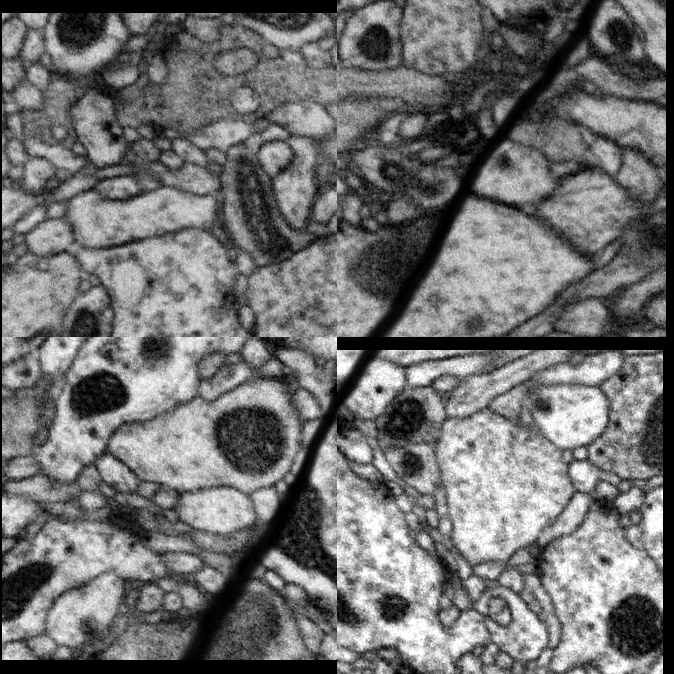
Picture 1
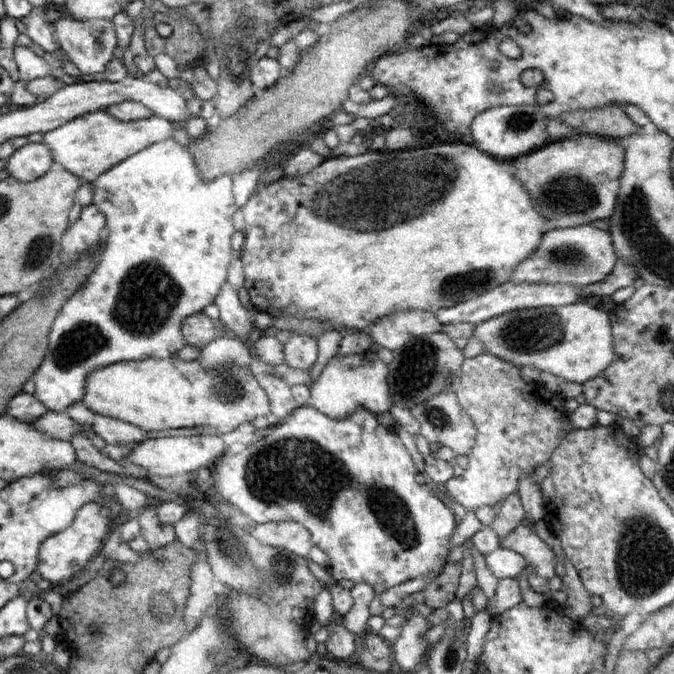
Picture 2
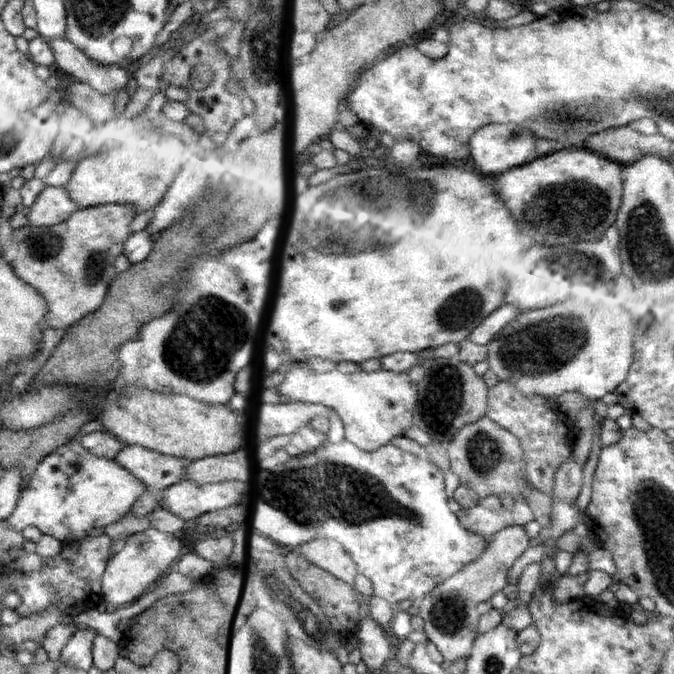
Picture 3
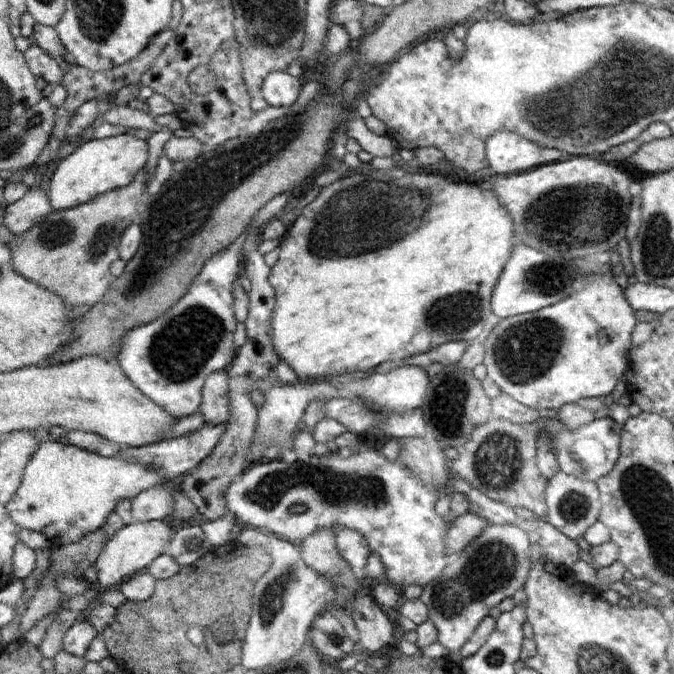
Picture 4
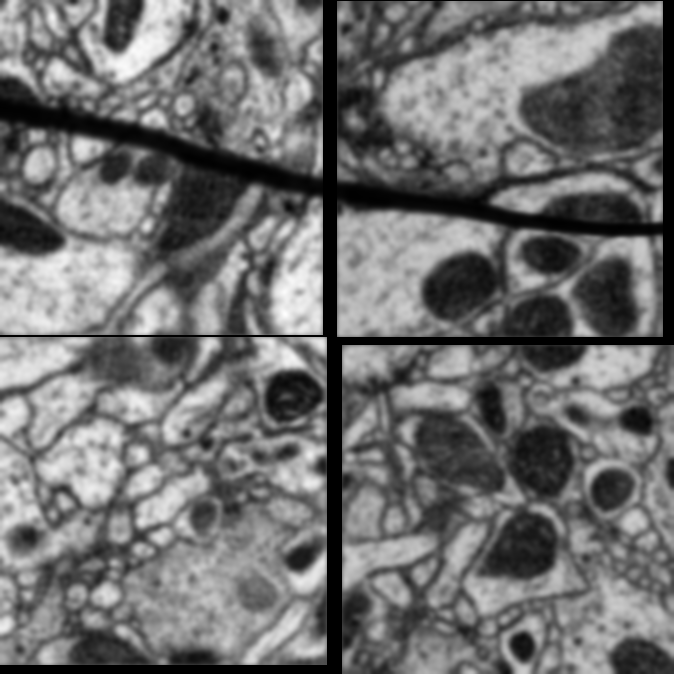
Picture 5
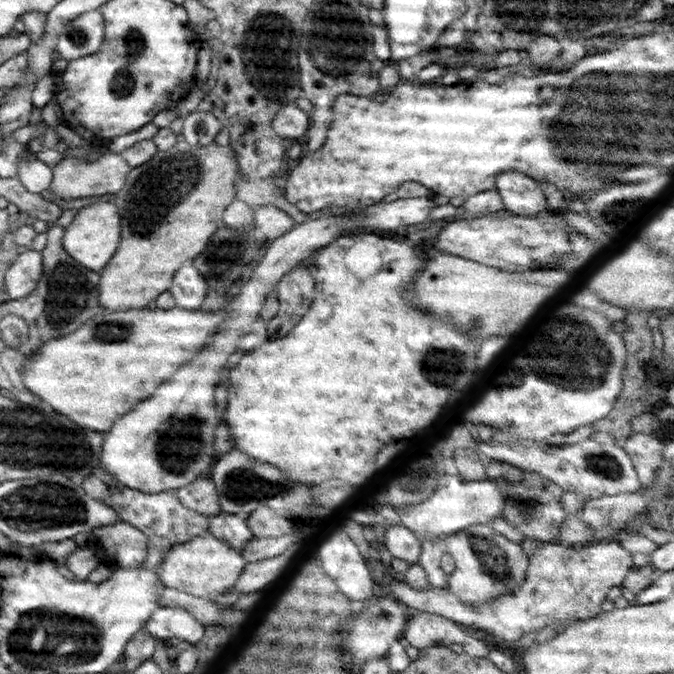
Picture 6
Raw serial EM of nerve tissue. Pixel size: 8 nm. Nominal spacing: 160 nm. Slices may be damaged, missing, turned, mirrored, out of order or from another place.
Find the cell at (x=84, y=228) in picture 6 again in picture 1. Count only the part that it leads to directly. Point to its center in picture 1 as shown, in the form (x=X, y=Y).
(x=98, y=223)

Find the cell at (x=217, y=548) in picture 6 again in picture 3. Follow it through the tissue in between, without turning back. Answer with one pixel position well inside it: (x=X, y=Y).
(x=146, y=555)

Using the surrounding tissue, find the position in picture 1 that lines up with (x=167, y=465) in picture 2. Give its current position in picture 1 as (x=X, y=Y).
(x=194, y=523)

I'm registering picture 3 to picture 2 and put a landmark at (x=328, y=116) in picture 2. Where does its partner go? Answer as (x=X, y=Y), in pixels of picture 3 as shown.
(x=317, y=137)

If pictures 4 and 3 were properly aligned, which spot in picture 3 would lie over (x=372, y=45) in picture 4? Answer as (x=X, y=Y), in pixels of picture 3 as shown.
(x=347, y=42)

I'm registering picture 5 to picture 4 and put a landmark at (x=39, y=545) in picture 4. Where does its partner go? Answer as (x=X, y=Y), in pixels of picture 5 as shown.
(x=56, y=506)

